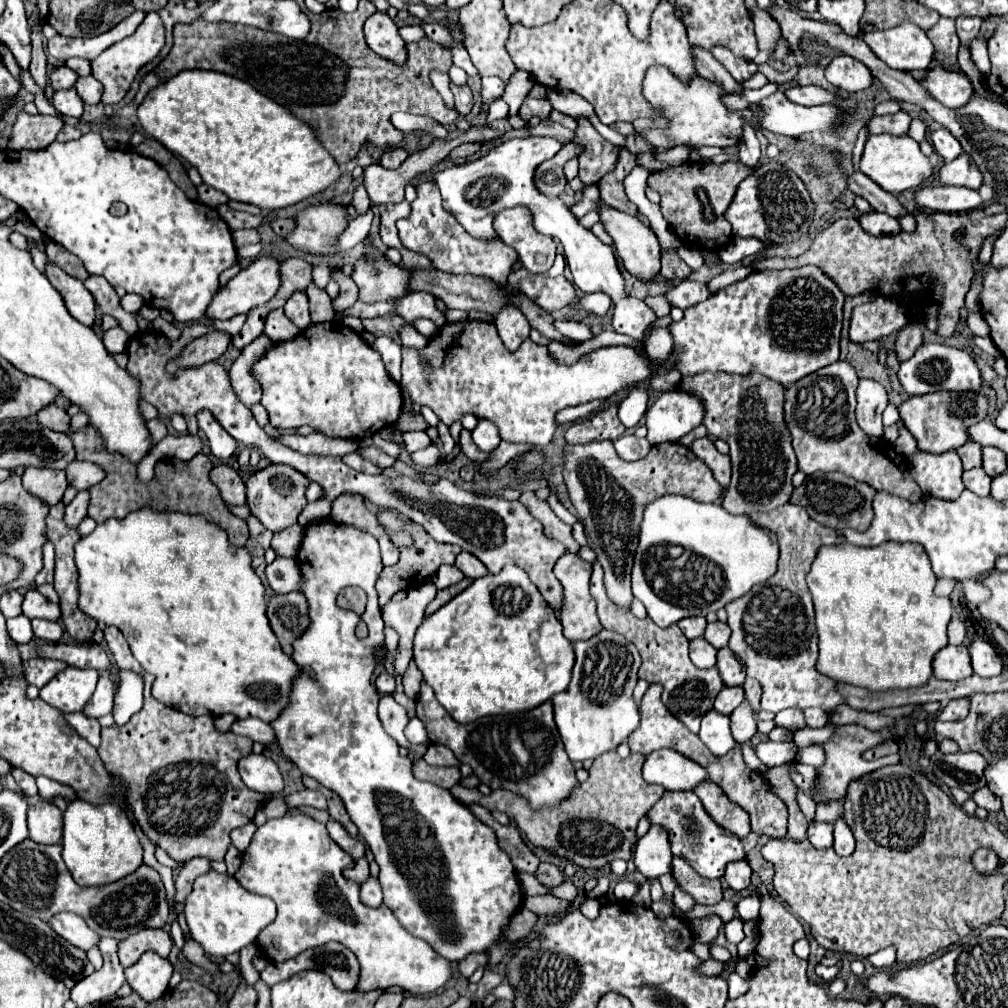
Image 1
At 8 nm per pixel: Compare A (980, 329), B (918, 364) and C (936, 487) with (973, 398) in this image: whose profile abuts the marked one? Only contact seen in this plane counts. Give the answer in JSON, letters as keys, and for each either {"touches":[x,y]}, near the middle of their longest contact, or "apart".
{"A":"apart","B":{"touches":[944,391]},"C":{"touches":[936,453]}}

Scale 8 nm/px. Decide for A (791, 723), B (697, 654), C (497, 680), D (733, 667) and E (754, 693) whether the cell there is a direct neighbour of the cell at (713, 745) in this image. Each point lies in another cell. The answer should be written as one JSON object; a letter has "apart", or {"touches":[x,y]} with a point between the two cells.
{"A":"apart","B":"apart","C":"apart","D":"apart","E":"apart"}

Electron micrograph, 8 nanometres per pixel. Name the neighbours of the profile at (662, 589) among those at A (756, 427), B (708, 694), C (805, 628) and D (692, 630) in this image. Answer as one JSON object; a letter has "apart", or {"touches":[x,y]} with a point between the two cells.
{"A":{"touches":[732,513]},"B":{"touches":[658,625]},"C":{"touches":[777,560]},"D":{"touches":[691,616]}}

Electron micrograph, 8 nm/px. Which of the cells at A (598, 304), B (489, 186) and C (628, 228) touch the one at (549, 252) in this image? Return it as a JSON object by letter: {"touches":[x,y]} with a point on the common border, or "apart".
{"A":"apart","B":{"touches":[532,222]},"C":"apart"}

